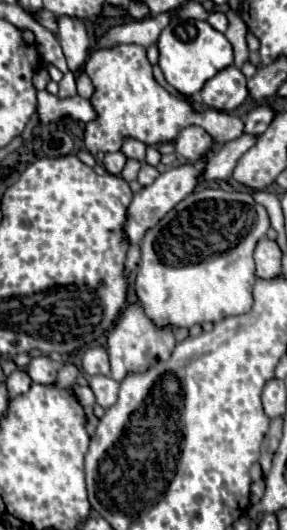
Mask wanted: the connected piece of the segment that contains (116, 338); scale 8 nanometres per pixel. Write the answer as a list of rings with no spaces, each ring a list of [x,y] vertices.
[[[138,301],[128,305],[108,335],[108,357],[112,365],[112,379],[122,381],[128,371],[144,371],[154,363],[156,357],[168,359],[174,345],[176,345],[176,339],[174,339],[172,325],[156,327],[156,323],[152,323],[152,319],[144,315],[144,307],[140,307]]]

